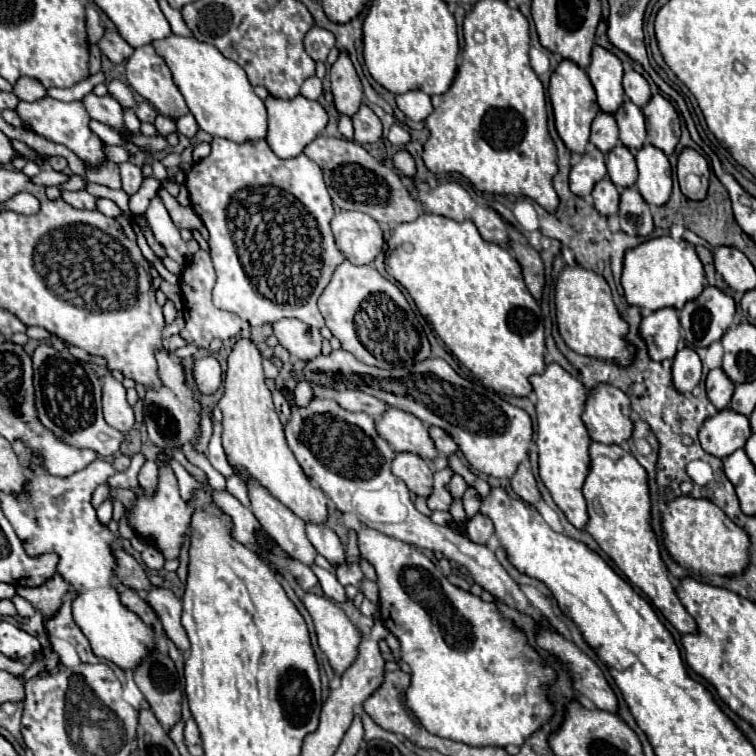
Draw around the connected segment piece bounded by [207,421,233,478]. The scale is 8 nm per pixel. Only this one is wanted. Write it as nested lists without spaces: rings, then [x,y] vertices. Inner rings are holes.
[[[213,421],[213,435],[211,442],[209,442],[207,458],[209,458],[209,462],[213,464],[213,468],[215,468],[215,470],[219,470],[225,478],[233,474],[231,464],[227,462],[227,456],[225,456],[223,446],[221,446],[221,424],[219,424],[219,422]]]

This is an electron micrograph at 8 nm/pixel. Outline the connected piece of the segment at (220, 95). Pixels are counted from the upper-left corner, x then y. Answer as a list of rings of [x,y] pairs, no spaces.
[[[171,34],[163,40],[153,40],[151,44],[169,66],[173,82],[183,94],[201,130],[211,136],[221,136],[233,142],[259,140],[267,136],[265,104],[253,92],[253,86],[247,82],[245,70],[237,62],[225,58],[215,46],[199,42],[191,36]]]

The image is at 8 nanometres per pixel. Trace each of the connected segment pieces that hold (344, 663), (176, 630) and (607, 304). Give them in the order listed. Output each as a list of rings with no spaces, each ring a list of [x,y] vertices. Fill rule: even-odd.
[[[303,592],[301,602],[313,618],[321,652],[327,656],[335,674],[343,674],[351,666],[351,658],[355,658],[355,646],[359,646],[361,634],[331,598]]]
[[[151,588],[147,592],[145,600],[155,610],[155,614],[159,616],[163,630],[171,638],[171,642],[183,654],[187,654],[189,652],[189,638],[181,626],[181,614],[183,614],[181,600],[169,588]]]
[[[563,266],[555,282],[555,314],[561,338],[577,354],[615,362],[631,362],[633,346],[629,346],[625,340],[629,326],[623,322],[623,318],[619,318],[611,298],[611,288],[603,276],[579,266]]]

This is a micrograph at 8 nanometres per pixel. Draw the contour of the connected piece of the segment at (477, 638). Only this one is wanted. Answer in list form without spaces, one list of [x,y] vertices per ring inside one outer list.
[[[365,526],[357,532],[357,546],[361,556],[369,560],[377,572],[381,620],[401,642],[401,660],[411,668],[405,704],[427,732],[469,746],[521,746],[531,730],[539,730],[539,726],[553,716],[553,706],[547,700],[547,684],[555,678],[553,670],[527,646],[525,634],[499,616],[493,602],[483,602],[479,596],[453,586],[441,570],[411,544]]]

